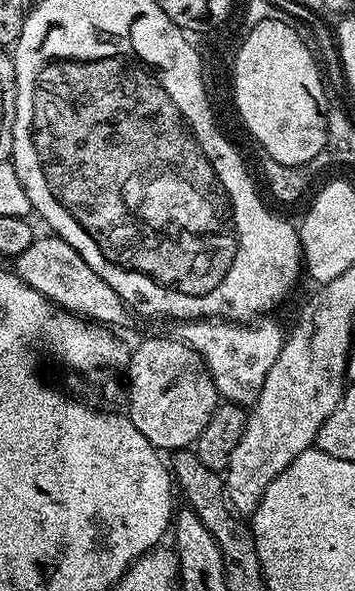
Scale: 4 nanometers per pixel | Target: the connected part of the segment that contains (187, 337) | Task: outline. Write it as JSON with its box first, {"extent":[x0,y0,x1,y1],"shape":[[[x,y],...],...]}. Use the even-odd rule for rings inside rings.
{"extent":[176,318,286,406],"shape":[[[206,318],[186,320],[176,325],[176,339],[182,340],[191,350],[203,358],[207,370],[217,387],[217,395],[230,404],[251,406],[263,390],[267,370],[275,366],[279,350],[285,345],[286,333],[275,321],[259,320],[254,324],[242,324],[233,320]]]}

